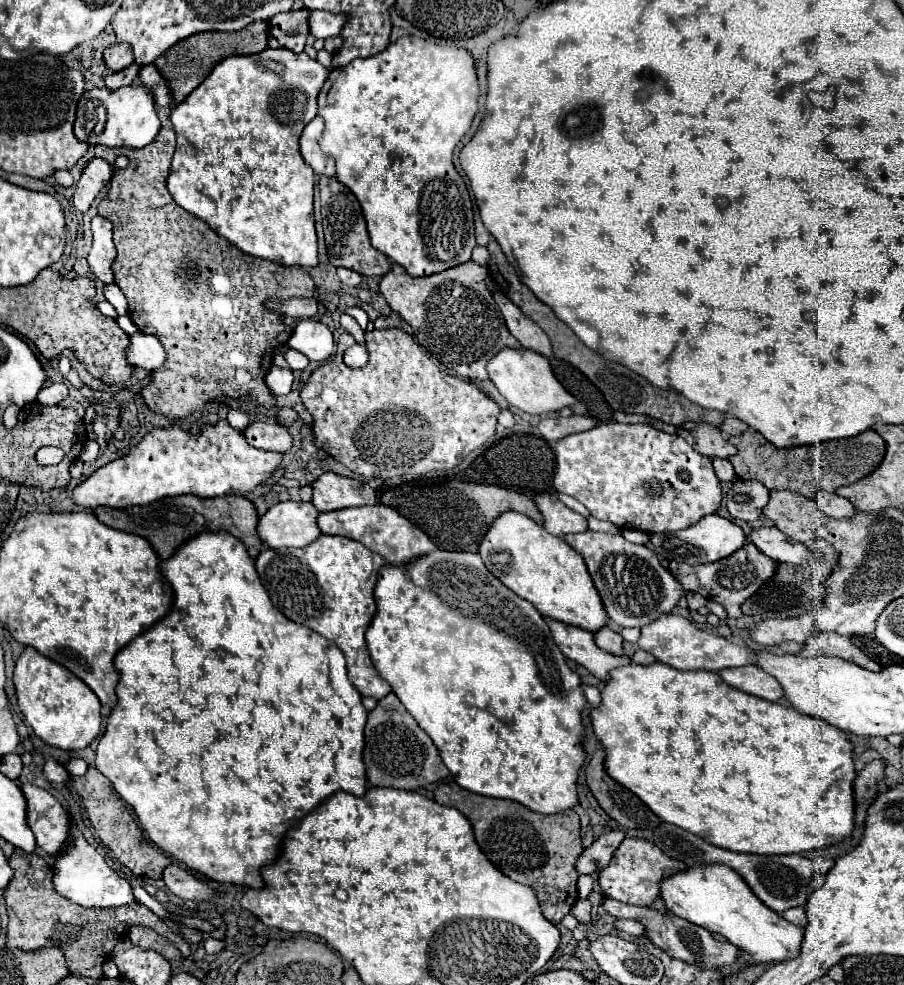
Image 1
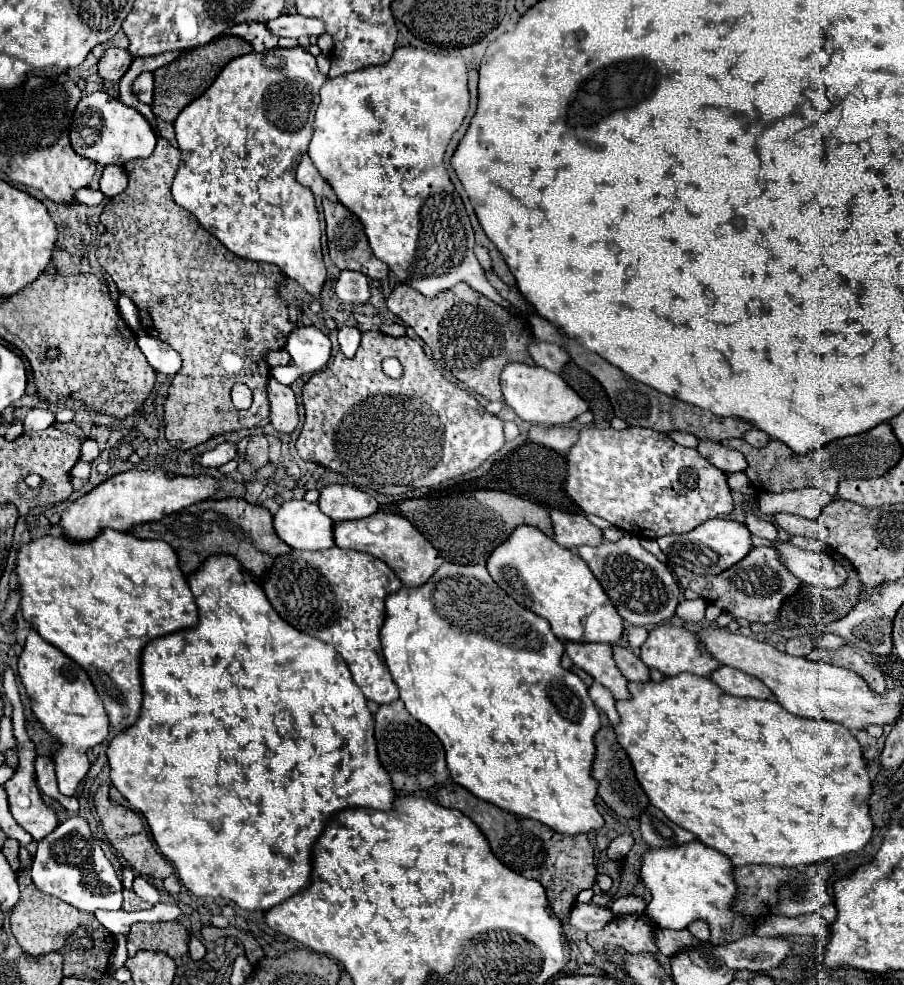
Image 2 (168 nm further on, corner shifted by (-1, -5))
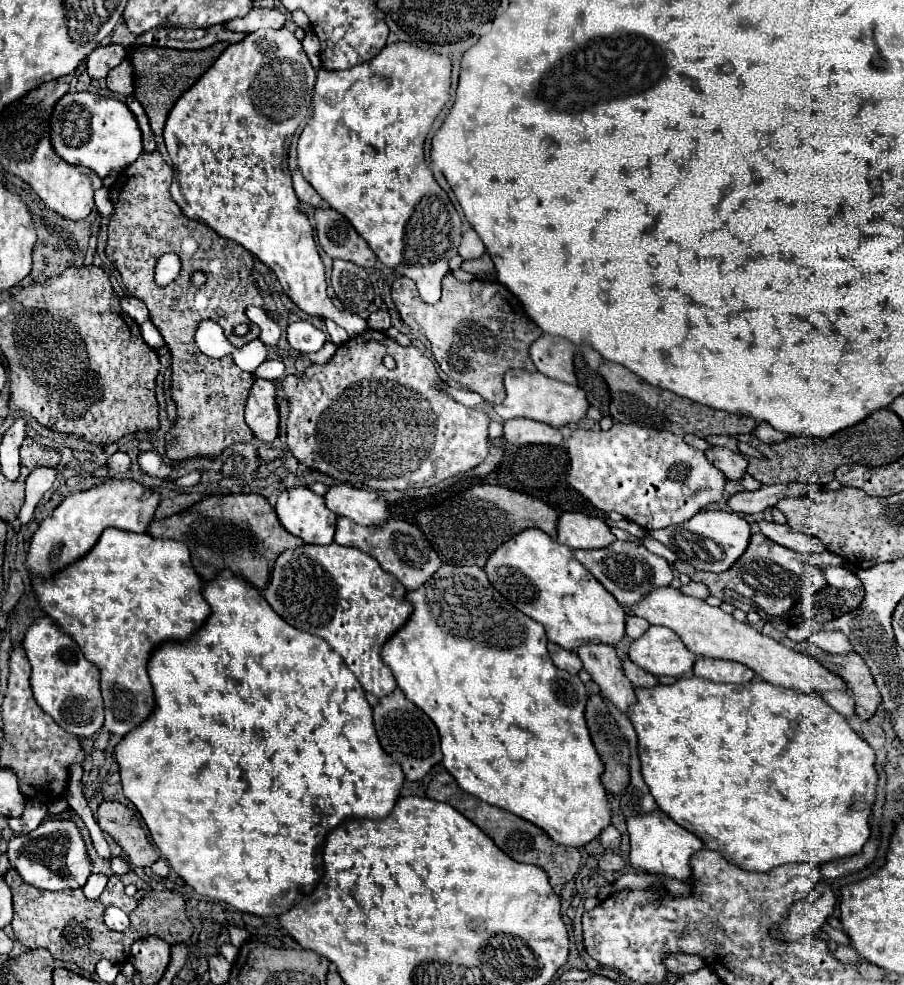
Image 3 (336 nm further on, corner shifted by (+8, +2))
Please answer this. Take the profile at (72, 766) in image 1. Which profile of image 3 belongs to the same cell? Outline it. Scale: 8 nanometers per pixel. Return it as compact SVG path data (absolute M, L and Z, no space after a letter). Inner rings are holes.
M221 571L213 583L203 583L203 597L211 607L211 615L205 619L203 627L185 641L163 641L163 645L151 653L147 661L147 673L155 693L155 709L139 727L129 731L115 745L115 761L119 765L125 797L139 809L163 859L187 885L191 885L199 895L225 901L245 913L263 917L279 915L289 911L315 889L315 883L323 875L321 851L325 835L345 817L387 817L399 797L405 779L401 767L397 767L397 763L381 749L377 741L365 691L347 669L341 655L337 655L327 645L327 641L291 627L269 607L261 591L253 589L253 585L245 583L245 579L229 575L229 571Z

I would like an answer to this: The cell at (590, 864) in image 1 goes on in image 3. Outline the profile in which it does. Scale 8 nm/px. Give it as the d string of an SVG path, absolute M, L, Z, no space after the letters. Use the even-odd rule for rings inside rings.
M609 825L605 831L601 831L599 837L601 837L601 845L603 845L605 849L609 849L609 851L617 849L619 843L621 843L621 835L619 835L619 831L617 831L613 825Z

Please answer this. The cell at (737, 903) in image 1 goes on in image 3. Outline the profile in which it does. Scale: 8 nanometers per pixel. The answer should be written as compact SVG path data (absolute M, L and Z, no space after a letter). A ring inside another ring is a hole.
M655 811L653 815L645 817L631 817L627 819L627 831L631 839L629 849L629 863L633 869L641 869L645 873L673 877L685 885L693 885L693 873L689 867L691 855L701 851L705 845L697 835L685 831L681 825L677 825L673 819L669 819L663 811Z

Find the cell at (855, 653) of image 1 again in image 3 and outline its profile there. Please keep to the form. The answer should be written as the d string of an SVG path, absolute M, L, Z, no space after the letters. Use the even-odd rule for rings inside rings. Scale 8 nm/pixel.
M783 639L783 645L799 651L799 653L807 653L809 657L813 657L817 663L821 663L823 667L827 667L829 671L833 671L835 675L839 675L849 691L853 693L855 701L857 701L857 715L865 721L871 719L877 711L877 705L881 703L875 679L869 671L869 667L865 665L865 661L861 659L859 653L849 651L843 655L835 655L835 653L827 653L819 647L815 647L811 641L799 641L793 643L789 639Z

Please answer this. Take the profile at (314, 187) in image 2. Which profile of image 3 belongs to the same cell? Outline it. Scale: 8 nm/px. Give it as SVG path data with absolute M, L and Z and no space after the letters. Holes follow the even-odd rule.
M295 169L295 171L291 173L291 177L293 177L295 193L297 193L297 197L299 197L303 203L309 203L309 205L313 205L313 207L329 207L329 205L321 199L321 195L317 195L317 191L305 181L305 177L301 175L299 169Z

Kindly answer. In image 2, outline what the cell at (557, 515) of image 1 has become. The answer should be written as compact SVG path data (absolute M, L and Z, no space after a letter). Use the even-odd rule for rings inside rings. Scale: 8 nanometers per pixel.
M552 510L550 516L554 522L554 540L572 552L576 552L580 546L600 546L604 542L602 530L584 514Z

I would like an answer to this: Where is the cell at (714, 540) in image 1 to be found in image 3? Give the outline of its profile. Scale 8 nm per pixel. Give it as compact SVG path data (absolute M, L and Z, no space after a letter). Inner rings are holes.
M699 511L695 517L681 525L671 525L665 529L653 529L649 535L657 541L661 541L665 547L669 547L681 561L693 565L695 569L701 571L711 571L711 573L721 573L727 571L747 549L749 545L749 523L733 513L733 511Z

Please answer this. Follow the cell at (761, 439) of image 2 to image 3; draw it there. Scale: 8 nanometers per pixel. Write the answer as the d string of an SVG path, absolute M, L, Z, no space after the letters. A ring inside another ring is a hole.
M759 421L759 423L757 423L757 427L755 427L753 435L755 435L759 441L763 441L763 443L779 443L779 441L787 439L787 435L785 435L785 433L781 433L781 431L773 429L769 423L763 423L763 421Z

